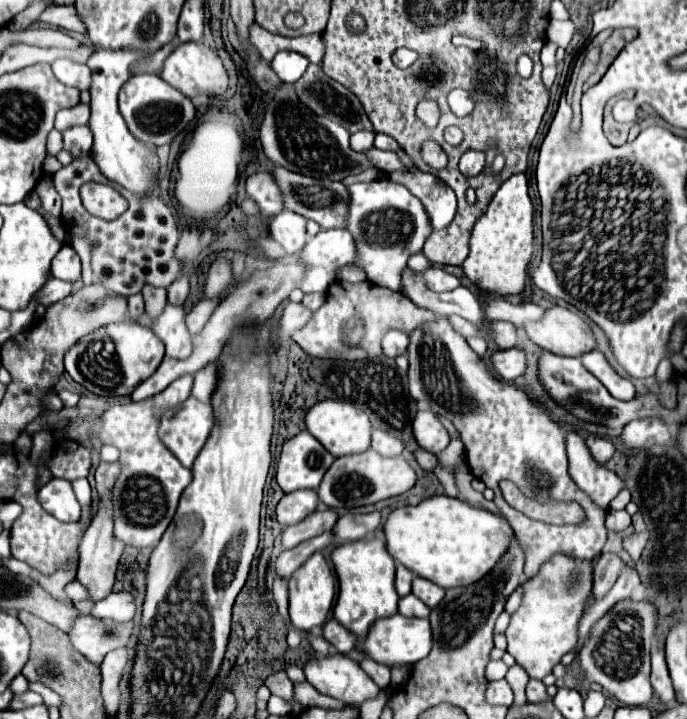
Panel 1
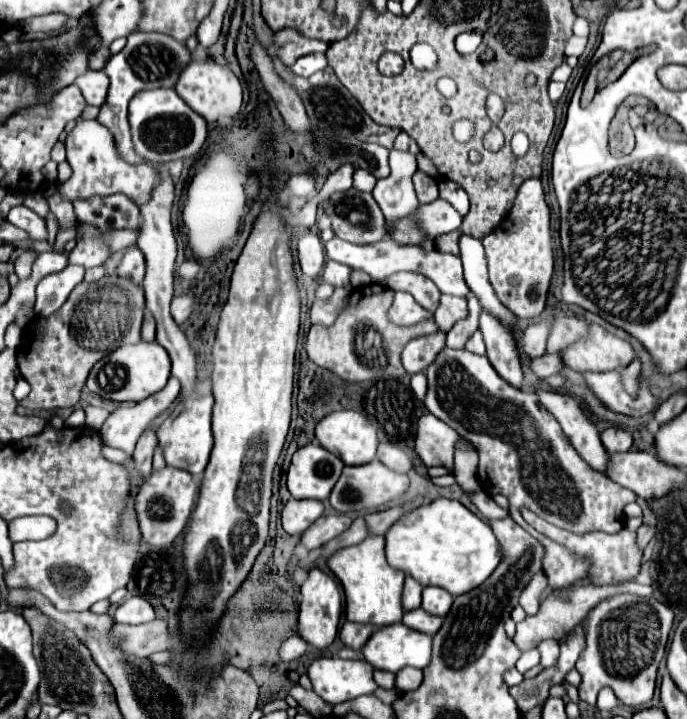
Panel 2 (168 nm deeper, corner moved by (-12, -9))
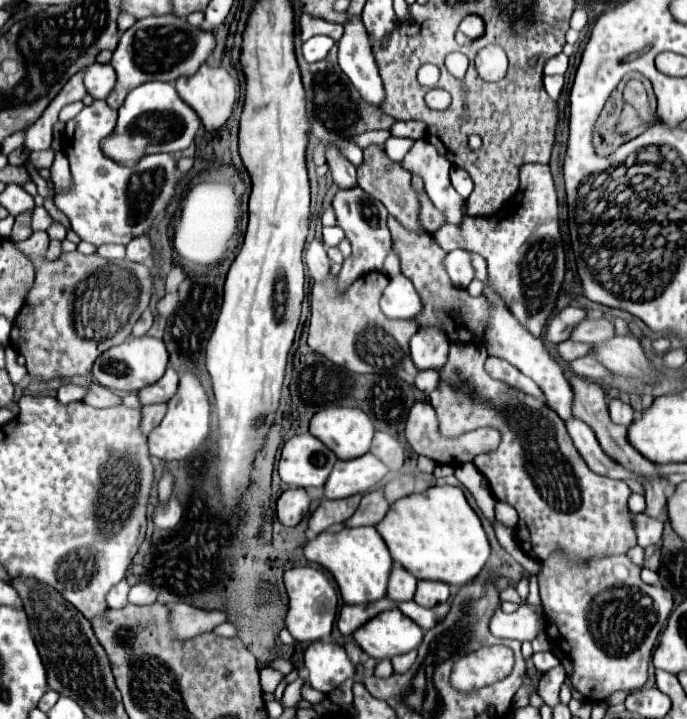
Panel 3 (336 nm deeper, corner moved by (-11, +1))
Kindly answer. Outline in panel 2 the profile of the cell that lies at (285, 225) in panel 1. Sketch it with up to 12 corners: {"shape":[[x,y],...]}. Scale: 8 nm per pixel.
{"shape":[[316,234],[298,238],[304,276],[316,280],[324,268],[324,246]]}

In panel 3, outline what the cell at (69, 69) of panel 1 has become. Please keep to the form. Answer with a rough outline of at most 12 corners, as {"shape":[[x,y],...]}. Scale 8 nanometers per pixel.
{"shape":[[109,64],[83,68],[85,88],[105,100],[115,84]]}

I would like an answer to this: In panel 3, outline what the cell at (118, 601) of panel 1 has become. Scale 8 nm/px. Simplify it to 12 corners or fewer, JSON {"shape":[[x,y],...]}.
{"shape":[[135,584],[129,590],[129,604],[145,606],[157,602],[149,584]]}

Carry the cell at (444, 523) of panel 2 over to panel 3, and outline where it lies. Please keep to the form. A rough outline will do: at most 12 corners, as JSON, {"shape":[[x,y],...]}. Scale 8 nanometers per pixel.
{"shape":[[463,490],[399,498],[375,528],[417,580],[463,586],[491,552]]}

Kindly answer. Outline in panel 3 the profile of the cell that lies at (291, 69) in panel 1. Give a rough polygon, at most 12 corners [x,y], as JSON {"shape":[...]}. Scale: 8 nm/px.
{"shape":[[313,36],[303,46],[307,62],[319,62],[335,42],[329,36]]}

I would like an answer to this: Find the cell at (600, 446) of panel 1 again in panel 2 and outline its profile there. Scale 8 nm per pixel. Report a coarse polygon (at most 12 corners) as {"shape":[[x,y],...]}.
{"shape":[[606,428],[600,440],[608,452],[626,452],[632,434],[620,428]]}

